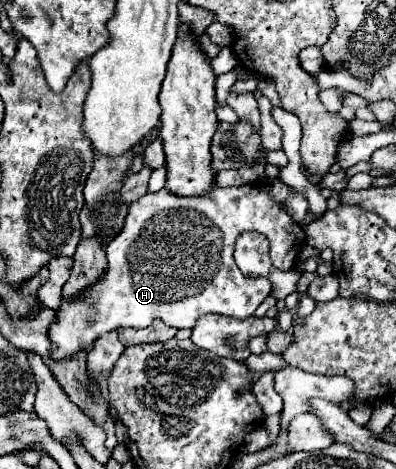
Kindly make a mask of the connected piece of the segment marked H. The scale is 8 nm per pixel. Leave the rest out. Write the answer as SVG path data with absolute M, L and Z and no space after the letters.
M247 184L247 186L233 186L233 188L219 188L219 186L213 186L213 190L207 194L207 196L201 196L201 198L177 198L175 194L169 194L169 190L161 188L159 192L147 192L145 196L141 196L139 200L135 200L131 206L129 206L129 214L125 218L125 226L121 230L121 234L117 234L117 238L111 240L111 244L107 246L107 270L101 274L101 278L97 282L93 282L91 286L87 286L85 290L79 292L77 298L73 300L67 300L63 298L59 310L57 310L57 316L55 316L55 322L49 326L49 340L53 344L51 352L49 352L49 358L53 362L59 362L59 360L65 360L65 358L71 358L83 350L89 350L91 344L111 332L111 330L119 330L119 328L145 328L145 326L151 326L151 322L155 318L161 318L165 324L173 326L173 328L193 328L195 326L195 320L201 318L201 314L225 314L225 316L231 316L231 318L237 318L237 320L245 320L249 316L253 316L255 308L269 296L271 292L271 282L267 278L249 278L245 274L241 274L241 270L237 268L235 260L233 260L233 250L235 250L235 240L239 234L247 232L247 230L255 230L255 232L269 232L269 242L271 242L271 250L273 252L287 252L287 270L293 268L295 260L297 260L297 254L301 250L301 244L305 242L305 234L303 234L303 228L285 212L285 208L269 194L269 190L261 184Z

